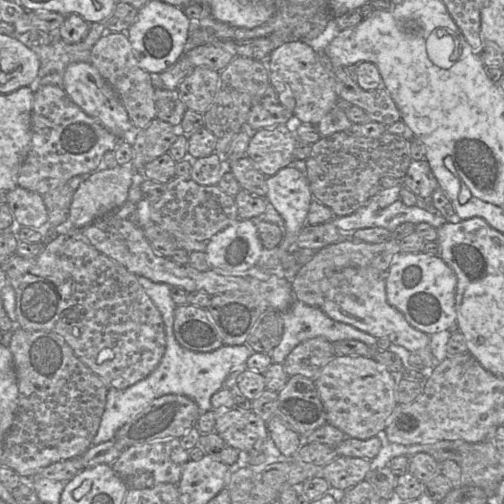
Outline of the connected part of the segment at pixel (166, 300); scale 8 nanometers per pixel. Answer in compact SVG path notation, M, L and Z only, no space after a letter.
M137 276L137 281L162 316L166 336L165 352L157 367L146 378L125 389L108 388L101 422L92 440L93 446L113 440L120 427L139 414L154 399L166 394L191 398L197 404L200 414L212 410L210 399L213 394L223 388L230 373L256 353L247 344L223 345L211 352L195 352L182 347L173 333L174 311L177 306L171 298L170 285L155 283L142 276Z

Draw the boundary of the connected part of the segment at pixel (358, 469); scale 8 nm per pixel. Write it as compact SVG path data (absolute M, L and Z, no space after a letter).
M338 456L323 467L323 478L329 487L346 491L364 481L370 469L370 459Z

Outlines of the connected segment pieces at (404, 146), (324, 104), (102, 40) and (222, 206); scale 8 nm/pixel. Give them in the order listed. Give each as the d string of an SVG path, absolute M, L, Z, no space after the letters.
M342 131L342 132L334 133L327 137L322 137L319 141L312 144L311 153L309 157L305 160L306 162L305 176L307 177L313 198L318 202L320 202L321 204L325 205L326 207L330 208L335 216L342 217L354 213L361 206L365 205L368 200L373 198L381 189L387 189L387 188L381 188L380 180L383 177L393 176L396 178L404 178L411 161L412 158L410 155L409 140L404 136L386 132L378 138L365 138L365 137L356 136L349 131Z
M304 41L287 42L274 49L265 60L269 83L279 99L301 123L316 126L339 102L336 81L322 63L322 57Z
M125 32L103 34L92 47L89 62L117 93L134 130L145 129L156 118L155 86L150 73L139 66L127 34Z
M177 176L165 184L161 198L151 205L151 219L176 239L198 242L208 242L214 235L240 220L235 199L217 185L203 186L192 179Z

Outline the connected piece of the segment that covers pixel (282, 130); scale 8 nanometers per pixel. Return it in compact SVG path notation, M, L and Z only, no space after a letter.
M276 125L252 132L247 157L266 177L288 167L295 159L297 138L293 127Z

